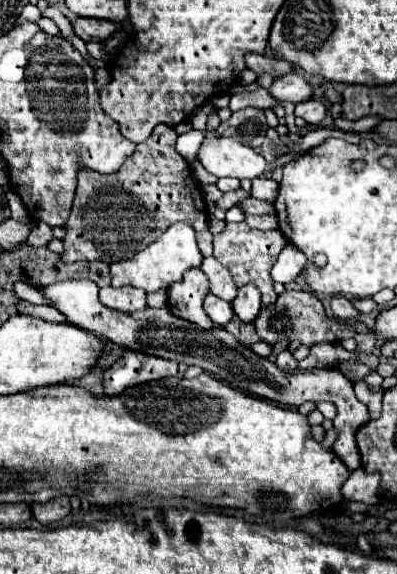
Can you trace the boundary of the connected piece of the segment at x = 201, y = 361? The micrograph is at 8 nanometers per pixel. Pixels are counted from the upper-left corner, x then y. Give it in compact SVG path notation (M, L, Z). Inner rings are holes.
M68 279L62 283L40 287L40 293L50 301L52 307L56 307L68 323L92 331L100 337L106 337L118 345L124 345L134 351L142 351L148 355L172 359L186 365L202 367L204 371L212 373L214 377L230 383L236 389L242 389L250 395L268 399L272 403L284 405L284 407L300 407L306 401L332 401L338 409L338 415L334 419L334 429L338 431L338 437L334 441L332 451L342 459L342 463L356 471L360 469L360 451L356 447L356 431L370 421L368 409L364 403L358 401L352 389L352 383L338 371L338 369L306 369L306 371L280 371L274 363L270 363L264 357L254 355L248 347L240 345L234 335L230 335L222 327L212 329L200 329L198 325L180 319L168 311L168 307L160 309L142 309L136 313L120 313L114 309L108 309L98 301L98 289L90 279Z

